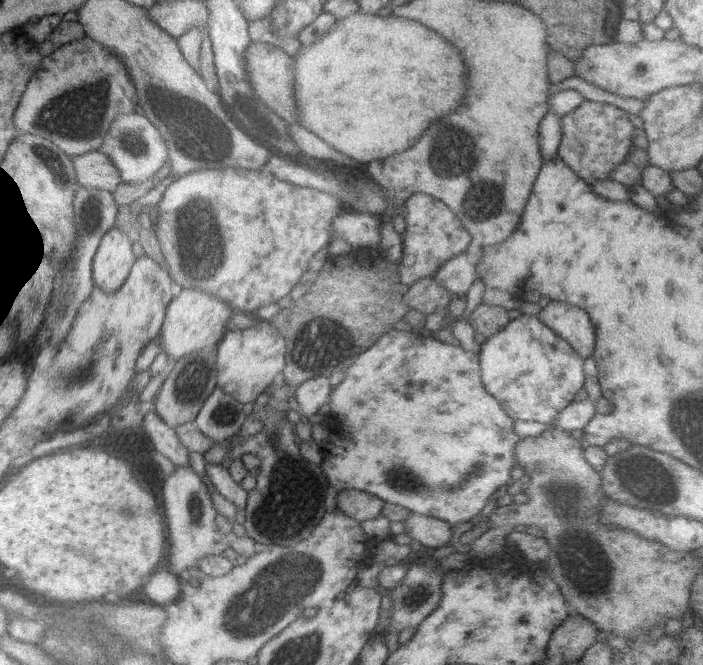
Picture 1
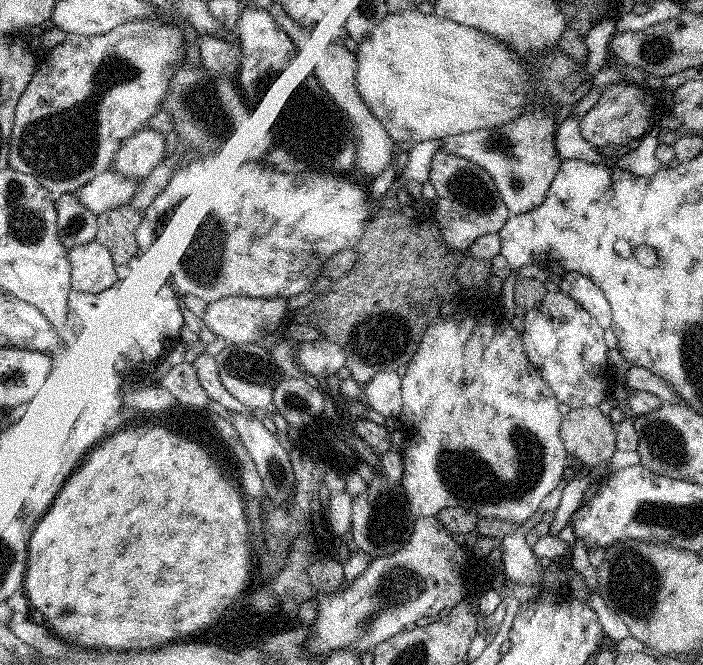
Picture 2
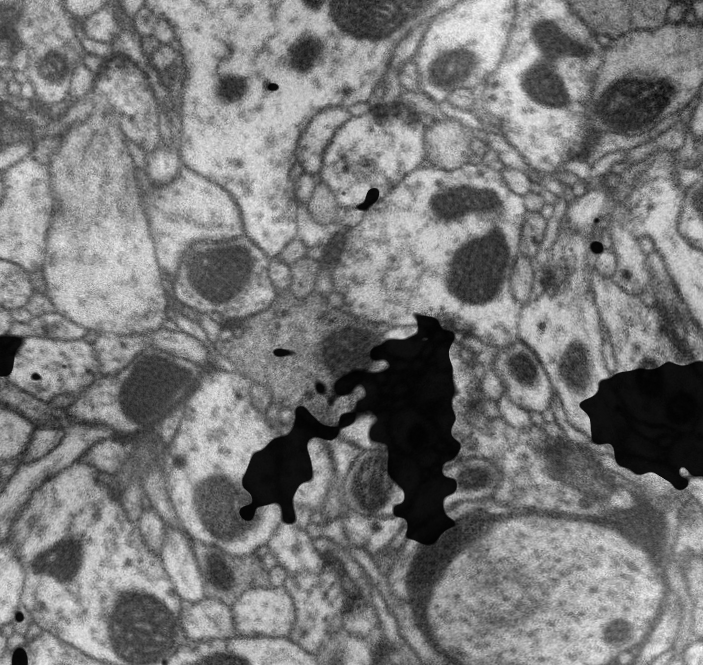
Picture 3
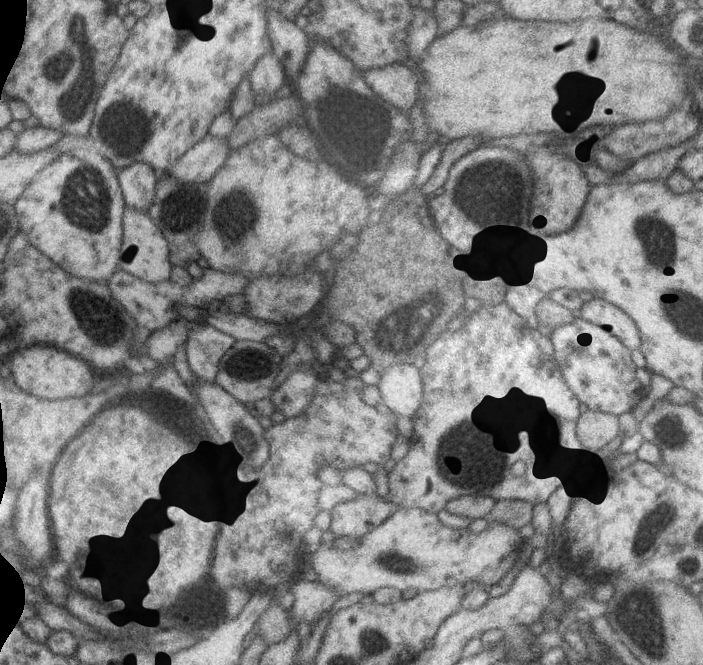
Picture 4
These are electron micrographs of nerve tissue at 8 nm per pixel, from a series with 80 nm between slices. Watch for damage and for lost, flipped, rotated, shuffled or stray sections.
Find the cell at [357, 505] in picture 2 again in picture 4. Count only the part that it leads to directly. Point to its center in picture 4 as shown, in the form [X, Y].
[355, 518]

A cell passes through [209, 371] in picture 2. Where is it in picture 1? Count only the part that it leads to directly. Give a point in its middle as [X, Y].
[165, 439]

